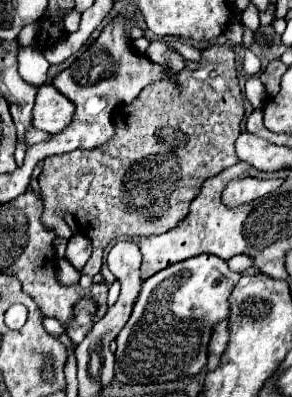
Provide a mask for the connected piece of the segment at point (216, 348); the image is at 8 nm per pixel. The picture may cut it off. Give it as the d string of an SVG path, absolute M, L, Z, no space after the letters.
M222 322L222 324L218 324L218 328L214 328L214 336L210 338L210 356L208 356L208 362L206 362L208 370L218 368L220 356L224 354L226 346L228 346L228 336L230 336L228 322Z

